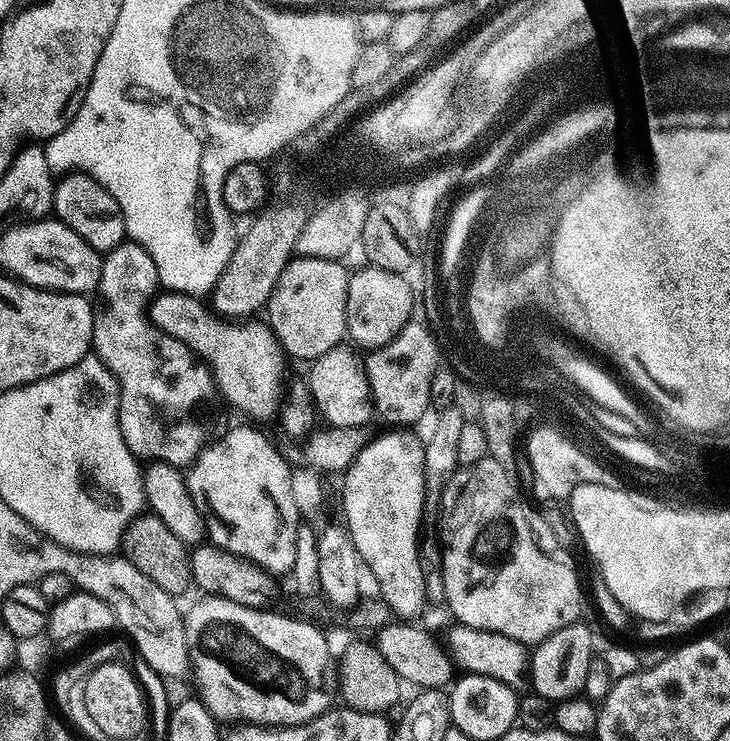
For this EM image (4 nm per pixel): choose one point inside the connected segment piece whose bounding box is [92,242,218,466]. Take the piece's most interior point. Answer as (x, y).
(168, 398)

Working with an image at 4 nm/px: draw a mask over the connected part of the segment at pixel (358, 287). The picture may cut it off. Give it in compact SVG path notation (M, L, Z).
M363 266L348 277L346 290L347 339L357 349L371 350L386 346L408 323L412 312L412 288L399 272Z

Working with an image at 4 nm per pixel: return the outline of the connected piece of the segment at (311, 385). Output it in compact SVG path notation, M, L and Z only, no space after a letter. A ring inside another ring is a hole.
M342 342L326 350L326 354L311 361L307 368L306 383L312 395L312 402L316 405L317 413L325 425L333 428L342 426L363 428L369 423L368 419L373 419L372 391L366 378L364 361L361 353L351 343Z

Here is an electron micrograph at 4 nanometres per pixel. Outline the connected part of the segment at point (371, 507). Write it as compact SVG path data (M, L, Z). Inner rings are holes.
M388 430L385 436L369 439L358 458L343 473L344 516L346 527L358 550L363 567L372 571L380 583L379 599L388 605L389 613L400 618L416 618L423 613L426 602L426 582L419 565L420 527L423 518L424 480L421 437L412 430Z

